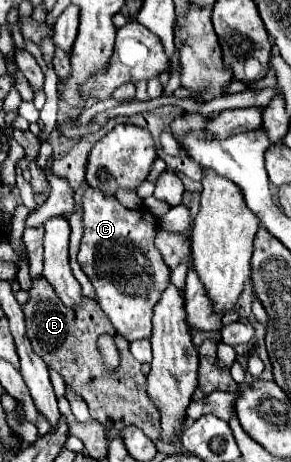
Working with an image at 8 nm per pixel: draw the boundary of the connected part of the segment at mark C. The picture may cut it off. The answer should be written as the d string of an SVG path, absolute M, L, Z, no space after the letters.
M87 188L83 194L83 238L77 254L81 270L95 286L97 304L127 342L149 338L153 306L169 282L169 268L153 250L157 218L147 210L129 210L115 196Z

